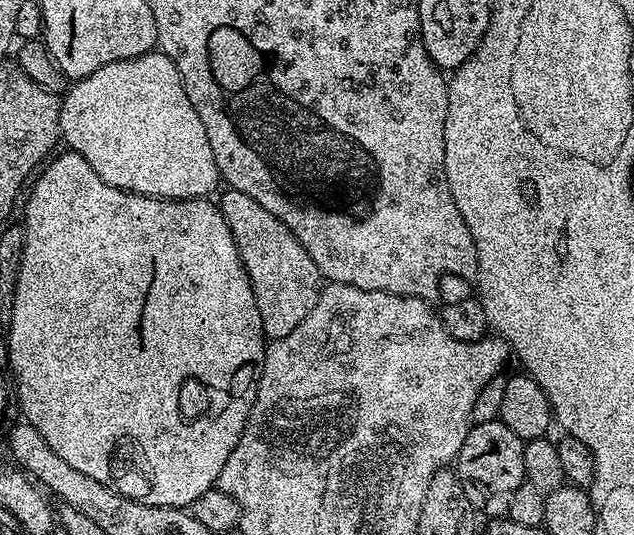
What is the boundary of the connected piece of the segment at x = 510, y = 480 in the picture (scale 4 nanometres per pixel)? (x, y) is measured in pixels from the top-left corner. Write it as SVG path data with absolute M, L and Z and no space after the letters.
M497 418L487 424L474 423L467 430L466 440L456 460L458 484L464 489L464 497L474 507L475 512L486 514L486 517L506 515L508 505L516 489L526 482L524 469L524 440L516 437L508 425Z

